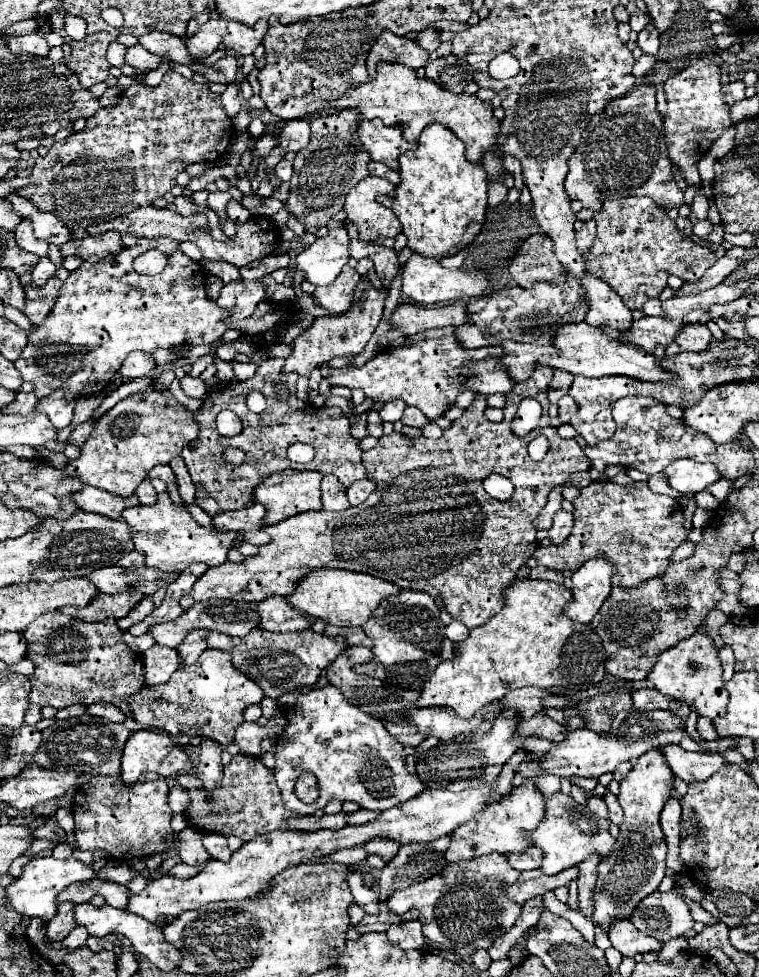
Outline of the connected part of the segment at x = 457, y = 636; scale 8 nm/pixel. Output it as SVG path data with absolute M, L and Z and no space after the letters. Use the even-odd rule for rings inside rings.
M453 620L453 624L449 624L449 626L445 628L445 634L447 634L453 642L461 642L461 640L467 638L469 630L467 630L463 624L459 624L457 620Z

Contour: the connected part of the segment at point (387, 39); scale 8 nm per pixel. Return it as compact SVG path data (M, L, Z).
M381 32L379 40L369 52L367 58L367 72L375 78L377 64L379 62L391 62L391 64L405 64L413 70L425 68L429 60L429 52L423 50L415 40L399 38L393 32Z

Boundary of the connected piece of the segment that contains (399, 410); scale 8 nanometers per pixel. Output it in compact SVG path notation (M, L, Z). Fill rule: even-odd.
M393 400L393 402L387 402L383 404L383 408L379 410L381 418L385 422L399 422L403 418L403 410L405 410L405 402L403 400Z

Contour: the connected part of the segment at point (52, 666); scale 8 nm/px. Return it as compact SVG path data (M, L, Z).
M63 612L55 614L43 614L37 618L25 632L25 638L29 638L29 654L35 662L35 674L29 678L33 684L29 700L39 706L55 706L55 708L67 708L71 704L97 704L97 702L111 702L117 708L121 708L127 716L133 712L129 710L127 698L141 692L145 686L143 680L143 662L141 654L133 652L121 638L121 630L115 620L105 620L105 622L83 622L71 616L65 616Z

